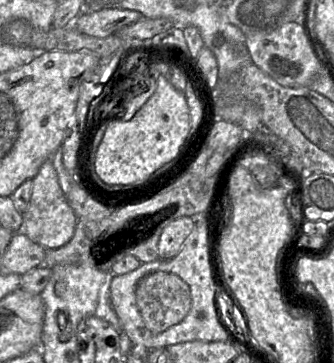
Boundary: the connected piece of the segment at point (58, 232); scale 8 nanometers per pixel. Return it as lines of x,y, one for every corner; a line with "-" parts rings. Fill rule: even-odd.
51,159
46,160
32,179
31,199
23,213
23,232
46,250
56,249
70,241
78,221
63,193

